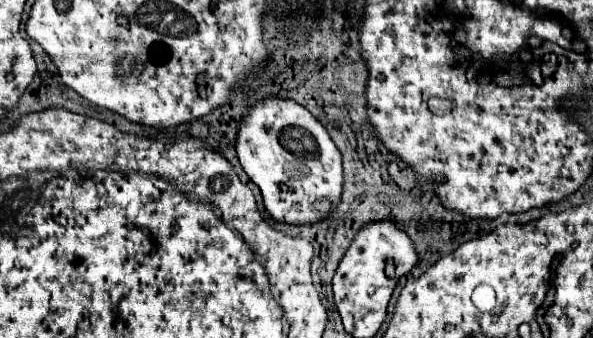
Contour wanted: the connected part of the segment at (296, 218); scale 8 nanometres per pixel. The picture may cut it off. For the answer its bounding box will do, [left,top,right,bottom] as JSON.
[238,98,342,224]

